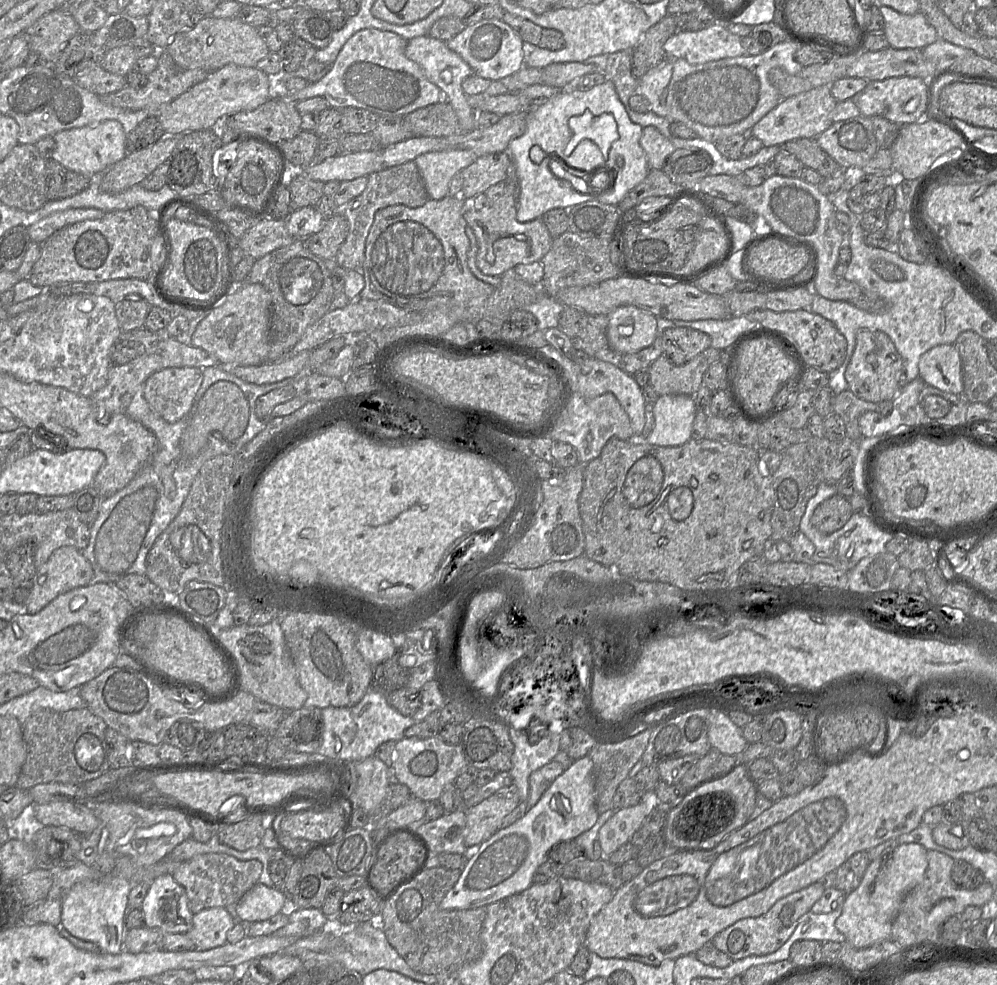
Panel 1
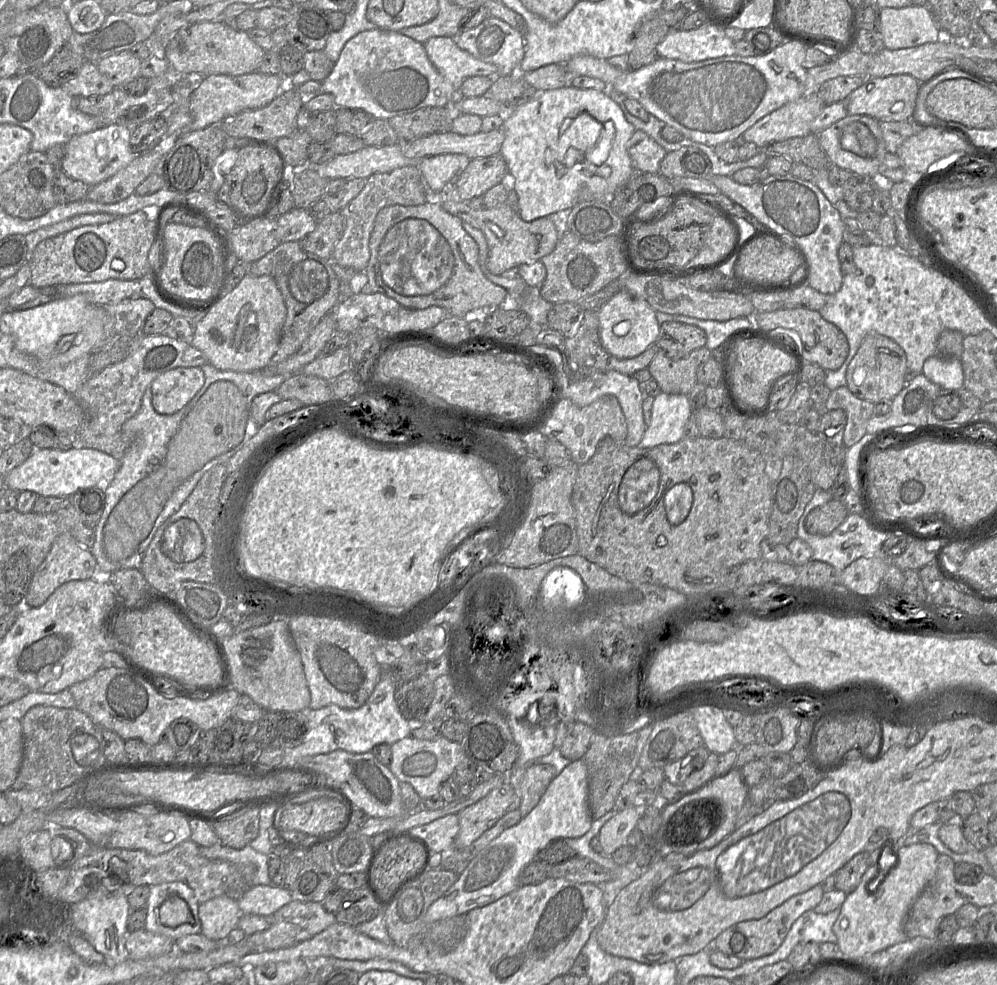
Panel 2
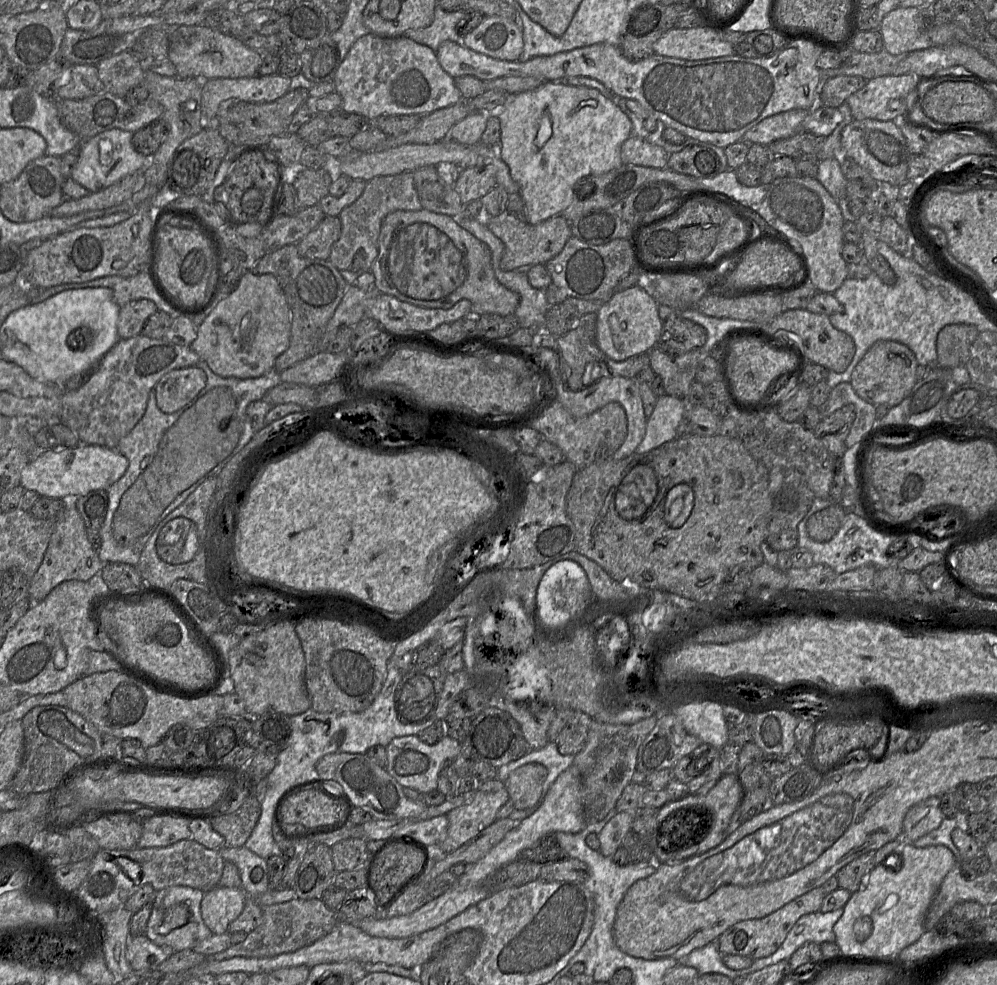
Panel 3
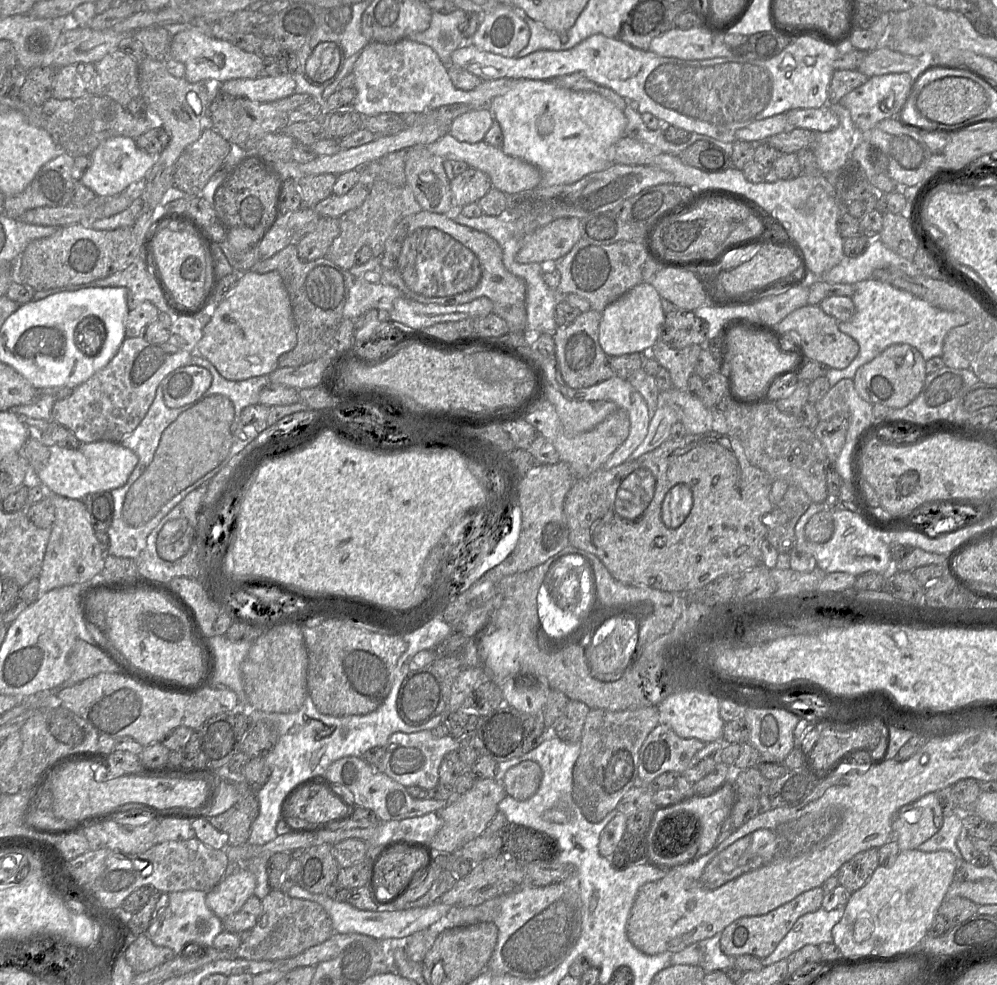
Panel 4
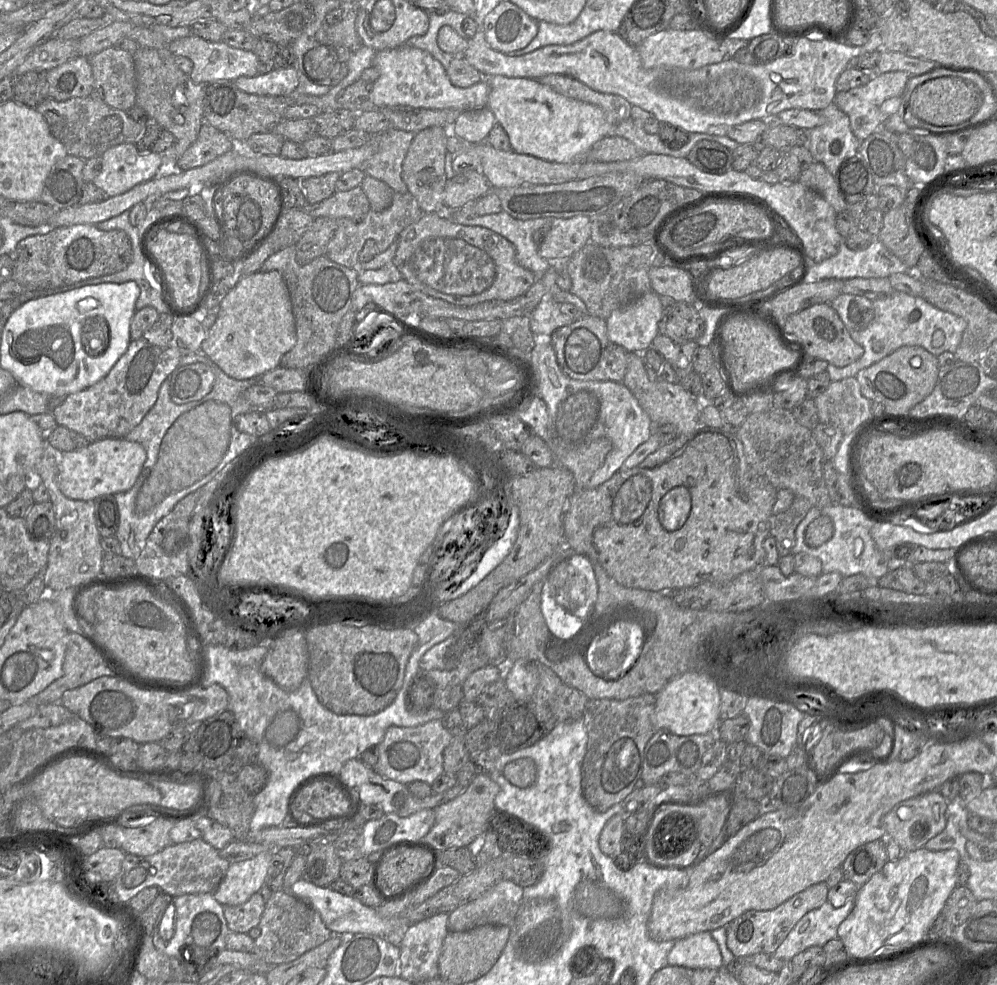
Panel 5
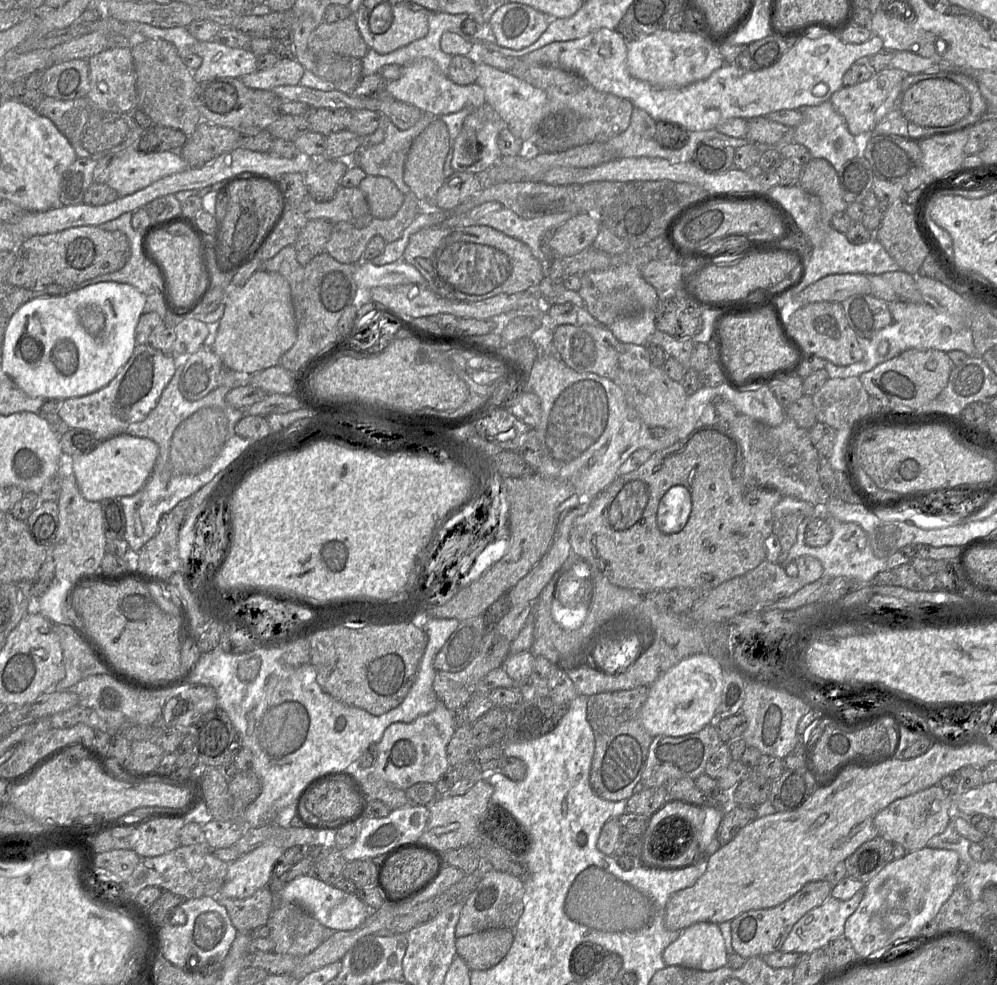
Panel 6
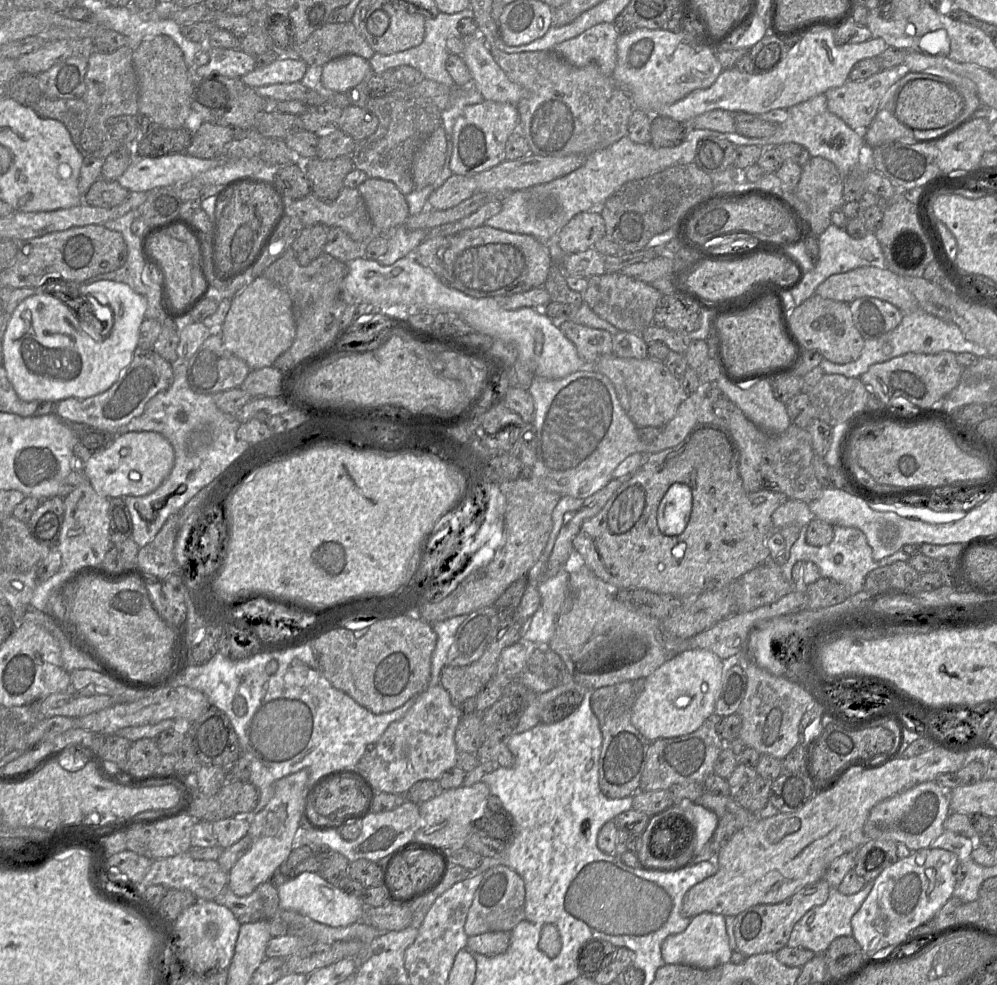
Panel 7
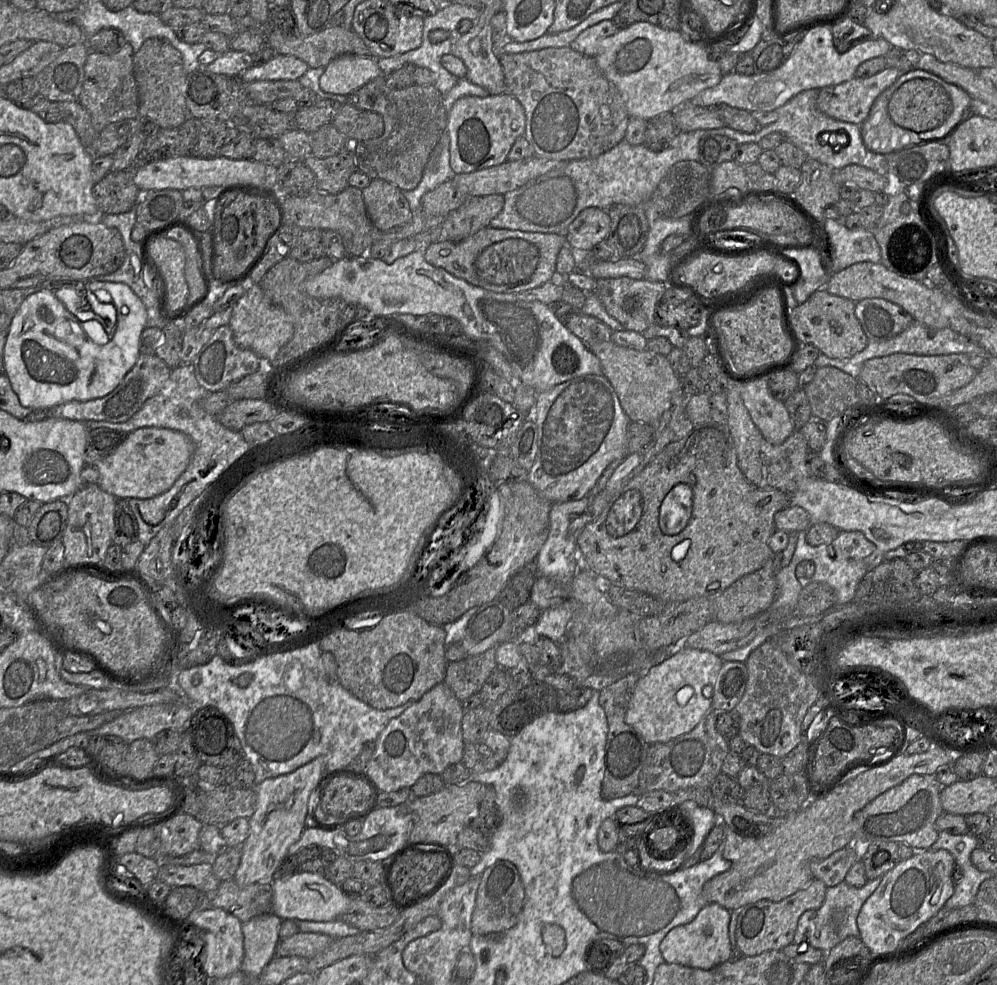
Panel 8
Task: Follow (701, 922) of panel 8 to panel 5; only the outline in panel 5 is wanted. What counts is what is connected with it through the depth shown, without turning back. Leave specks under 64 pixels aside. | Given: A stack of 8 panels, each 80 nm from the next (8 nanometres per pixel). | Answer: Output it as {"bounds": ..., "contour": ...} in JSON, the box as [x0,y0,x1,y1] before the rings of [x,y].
{"bounds":[668,932,722,969],"contour":[[[699,932],[677,940],[668,954],[668,964],[695,969],[720,969],[722,955],[710,932]]]}

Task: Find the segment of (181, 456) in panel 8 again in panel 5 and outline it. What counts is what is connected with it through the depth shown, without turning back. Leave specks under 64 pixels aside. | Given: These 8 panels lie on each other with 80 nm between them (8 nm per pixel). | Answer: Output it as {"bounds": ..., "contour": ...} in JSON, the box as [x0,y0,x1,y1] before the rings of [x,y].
{"bounds":[58,438,146,500],"contour":[[[105,438],[90,442],[86,447],[59,453],[58,487],[72,500],[94,500],[129,490],[136,482],[146,461],[146,451],[136,442],[125,438]]]}

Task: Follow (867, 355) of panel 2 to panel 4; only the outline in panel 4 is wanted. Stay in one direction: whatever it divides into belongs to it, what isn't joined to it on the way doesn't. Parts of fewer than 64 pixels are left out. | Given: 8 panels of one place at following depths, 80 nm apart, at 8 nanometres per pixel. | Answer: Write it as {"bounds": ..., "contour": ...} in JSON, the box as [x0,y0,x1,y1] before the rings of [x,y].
{"bounds":[853,344,927,409],"contour":[[[893,344],[870,362],[860,366],[853,378],[859,396],[870,404],[882,404],[889,409],[903,408],[921,392],[927,376],[926,360],[908,344]]]}

